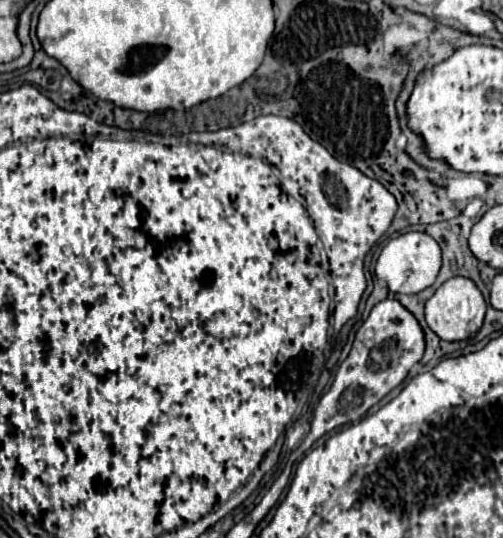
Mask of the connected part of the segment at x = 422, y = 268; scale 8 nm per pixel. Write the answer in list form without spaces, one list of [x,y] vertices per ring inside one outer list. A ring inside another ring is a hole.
[[[410,231],[410,233],[394,237],[382,249],[376,261],[376,277],[384,279],[388,283],[388,289],[394,293],[420,293],[436,281],[438,271],[440,271],[440,247],[434,239],[418,231]]]

